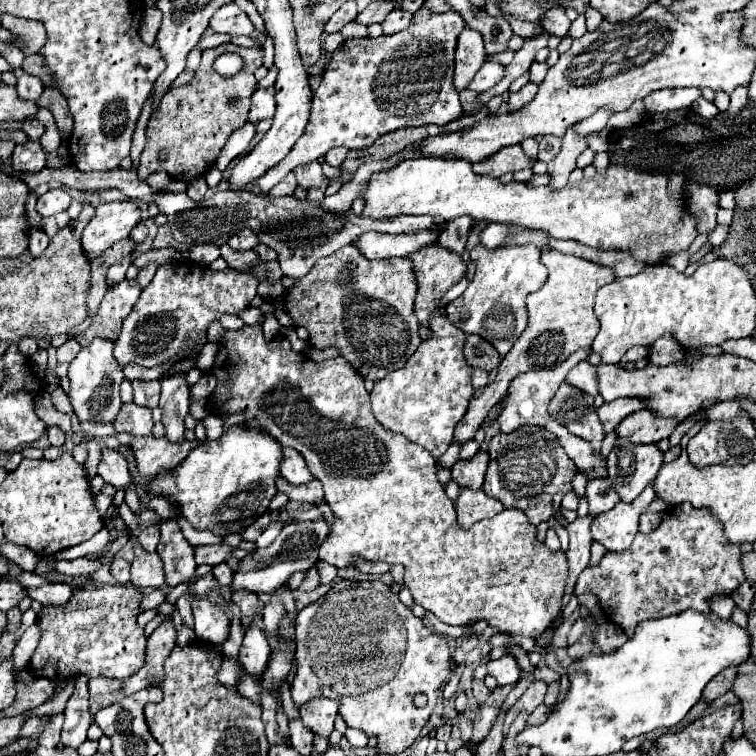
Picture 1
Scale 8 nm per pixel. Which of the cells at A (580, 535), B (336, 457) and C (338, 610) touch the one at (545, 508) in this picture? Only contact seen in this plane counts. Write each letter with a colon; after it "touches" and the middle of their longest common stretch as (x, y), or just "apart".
A: apart
B: touches (524, 514)
C: apart

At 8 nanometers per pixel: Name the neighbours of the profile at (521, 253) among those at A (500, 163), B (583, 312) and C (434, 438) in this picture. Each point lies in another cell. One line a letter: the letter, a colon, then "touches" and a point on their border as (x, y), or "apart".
A: apart
B: touches (526, 307)
C: touches (454, 324)

